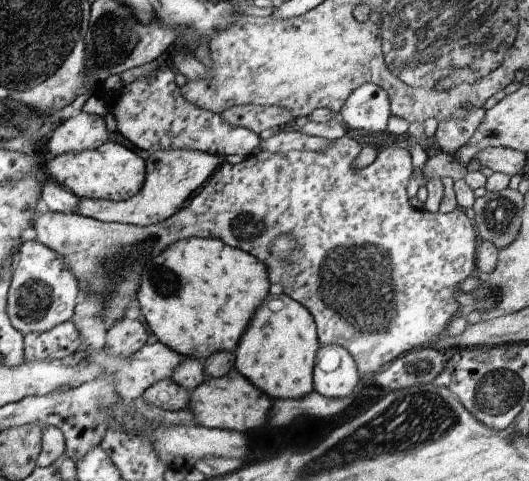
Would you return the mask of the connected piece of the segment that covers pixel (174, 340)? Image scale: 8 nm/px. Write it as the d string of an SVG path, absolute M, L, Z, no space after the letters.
M191 236L165 248L160 256L153 256L145 266L139 288L140 310L145 322L158 341L179 352L204 362L213 352L233 352L259 304L269 295L269 280L262 260L240 248L233 248L217 238Z

